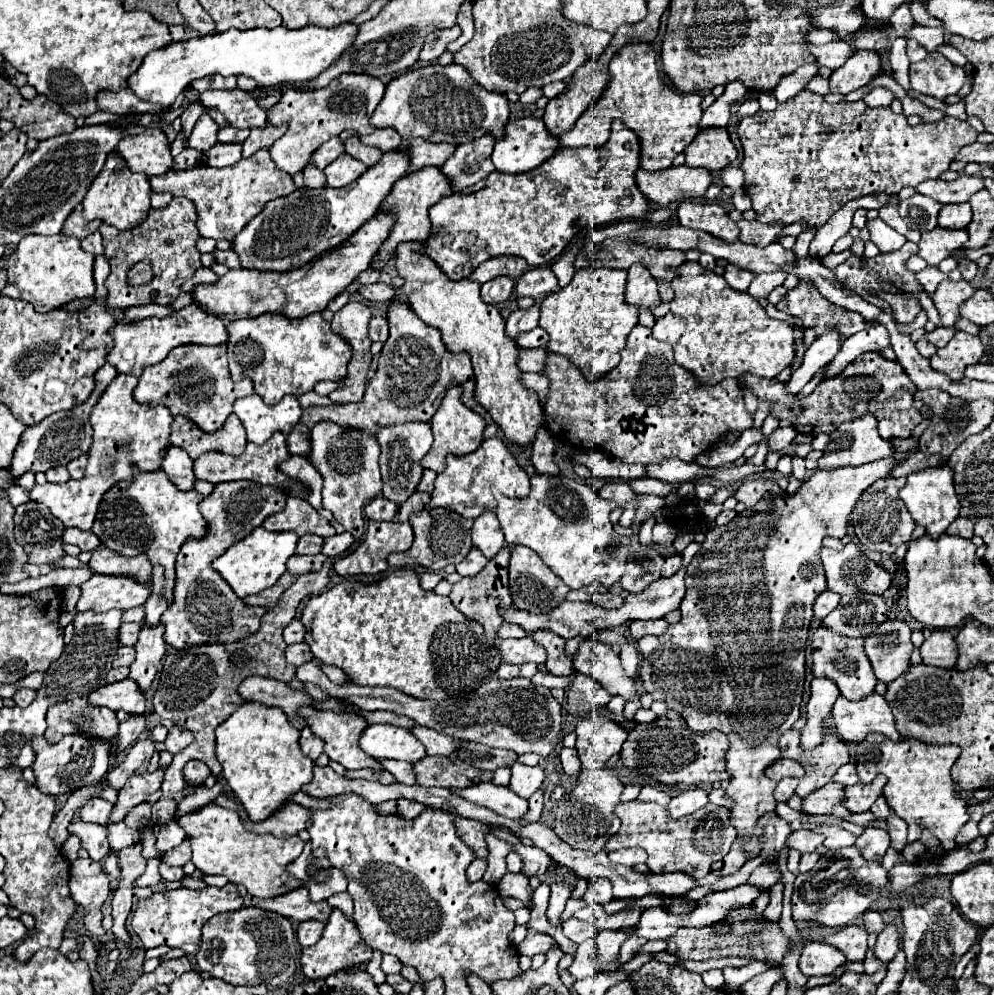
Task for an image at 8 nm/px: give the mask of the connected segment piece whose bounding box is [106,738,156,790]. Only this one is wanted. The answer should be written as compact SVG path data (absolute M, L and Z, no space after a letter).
M140 738L140 740L128 750L126 758L124 758L116 768L112 768L112 770L106 774L106 782L110 782L110 786L112 786L114 790L120 790L130 776L146 772L148 762L150 762L154 750L156 750L156 746L154 746L154 742L152 742L150 738Z

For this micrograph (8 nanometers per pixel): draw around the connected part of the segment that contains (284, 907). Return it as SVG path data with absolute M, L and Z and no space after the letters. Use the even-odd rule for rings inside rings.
M306 888L290 890L278 898L272 898L272 900L252 898L252 906L258 906L258 908L270 910L270 912L278 912L280 916L296 920L296 922L304 922L304 920L326 922L332 912L332 908L326 902L312 902L308 898Z

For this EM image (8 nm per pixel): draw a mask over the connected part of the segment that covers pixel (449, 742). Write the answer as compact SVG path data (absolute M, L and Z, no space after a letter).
M414 724L410 728L410 732L426 746L426 754L436 754L436 756L450 756L458 746L460 746L460 740L454 740L454 738L448 738L432 728L426 728L426 726L418 726Z

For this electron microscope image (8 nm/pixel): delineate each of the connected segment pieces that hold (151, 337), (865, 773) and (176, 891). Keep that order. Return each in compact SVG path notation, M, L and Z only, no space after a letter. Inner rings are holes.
M190 304L170 318L144 318L140 322L132 324L116 324L110 330L110 336L114 340L112 350L106 354L106 362L116 366L122 374L140 376L142 370L150 364L162 362L168 352L182 344L224 344L228 340L226 334L226 322L222 322L218 316L206 312L198 304Z
M882 738L878 744L872 744L866 760L856 760L856 772L862 782L870 782L876 774L884 774L888 778L884 798L896 816L908 822L908 844L920 838L922 828L928 828L942 840L944 850L950 850L954 848L956 836L968 820L966 804L958 804L950 778L950 768L958 756L960 748L954 744L926 746L926 742L918 742L918 738L902 738L900 742Z
M226 884L224 888L204 888L204 890L188 890L188 888L170 888L154 892L146 900L138 900L136 912L132 914L132 930L140 936L145 950L166 945L170 948L182 948L186 954L192 954L200 948L200 930L202 926L220 912L238 910L244 906L244 900L238 896L234 884Z

